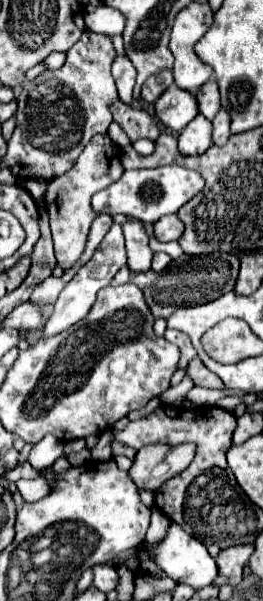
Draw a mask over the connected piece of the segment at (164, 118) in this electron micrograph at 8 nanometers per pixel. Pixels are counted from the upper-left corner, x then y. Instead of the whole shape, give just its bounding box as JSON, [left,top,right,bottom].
[154,84,198,132]

